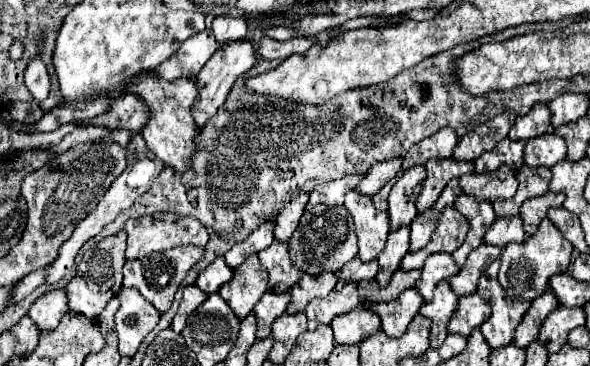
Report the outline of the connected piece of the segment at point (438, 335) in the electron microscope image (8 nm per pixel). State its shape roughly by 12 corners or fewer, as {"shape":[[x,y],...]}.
{"shape":[[444,280],[420,314],[432,320],[430,346],[442,346],[458,296]]}

